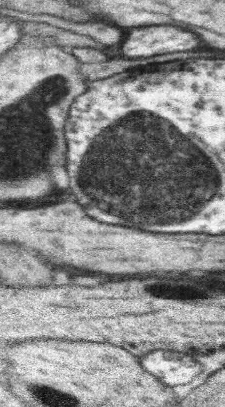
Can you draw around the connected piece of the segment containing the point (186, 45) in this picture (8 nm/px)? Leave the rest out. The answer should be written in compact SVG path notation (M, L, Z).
M150 26L150 28L133 28L129 30L121 45L122 57L148 58L154 54L170 54L170 52L186 52L194 50L202 44L198 34L188 32L178 26Z

